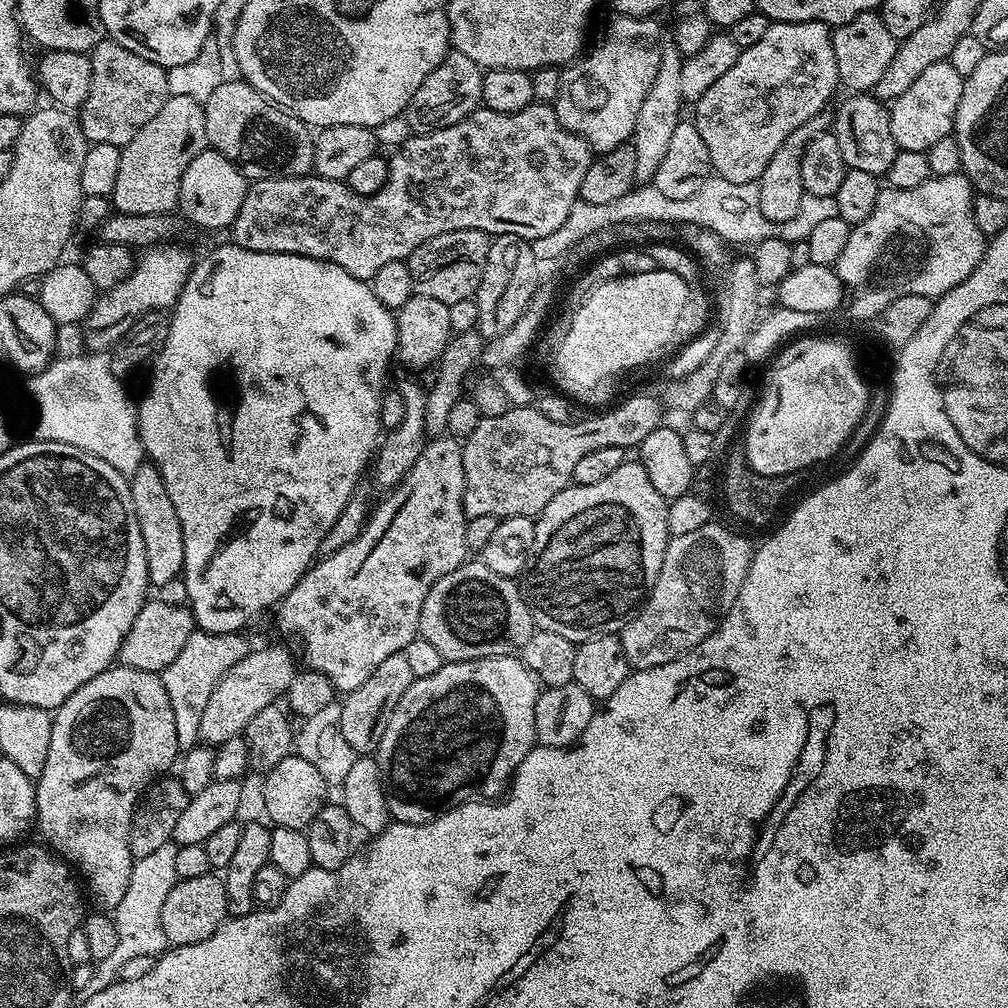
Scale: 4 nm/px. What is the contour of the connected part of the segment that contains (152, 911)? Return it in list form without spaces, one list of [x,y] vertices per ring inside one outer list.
[[[169,841],[149,856],[137,859],[132,866],[129,885],[125,897],[114,910],[113,919],[116,921],[118,941],[116,949],[109,957],[97,961],[94,965],[93,978],[89,980],[84,989],[73,993],[73,1003],[79,1007],[89,998],[94,998],[102,990],[112,985],[119,979],[123,963],[130,962],[133,958],[150,956],[159,957],[169,947],[166,934],[163,933],[161,924],[162,905],[170,890],[177,882],[174,874],[174,859],[179,845]]]

